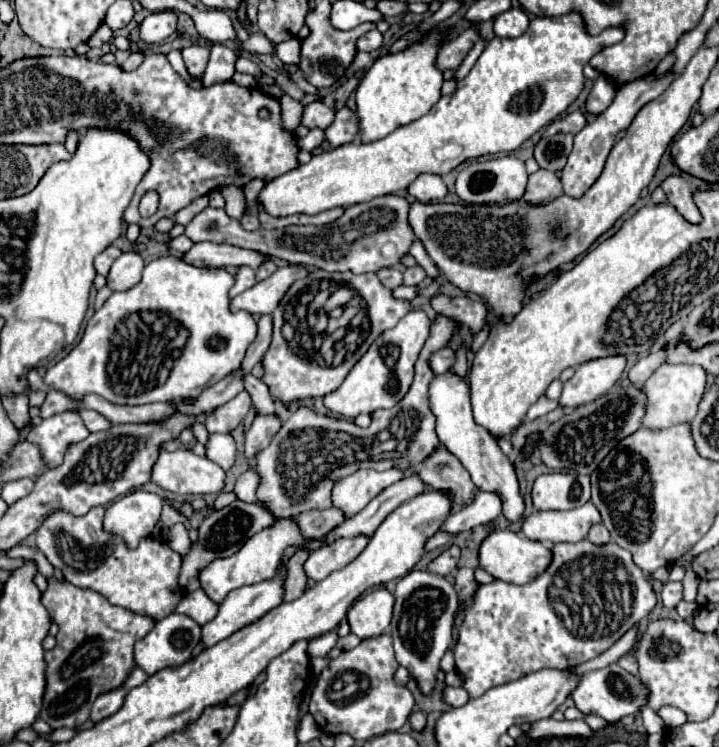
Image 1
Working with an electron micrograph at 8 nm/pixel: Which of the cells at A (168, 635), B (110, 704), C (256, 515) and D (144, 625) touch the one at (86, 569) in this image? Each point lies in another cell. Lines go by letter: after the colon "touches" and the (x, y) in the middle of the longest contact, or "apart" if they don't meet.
A: touches (166, 616)
B: apart
C: touches (179, 574)
D: touches (108, 600)

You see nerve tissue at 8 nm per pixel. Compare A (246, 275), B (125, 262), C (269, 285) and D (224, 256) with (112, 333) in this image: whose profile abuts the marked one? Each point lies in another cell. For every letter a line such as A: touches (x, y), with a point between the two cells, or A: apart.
A: touches (231, 287)
B: touches (133, 285)
C: touches (238, 310)
D: touches (196, 266)

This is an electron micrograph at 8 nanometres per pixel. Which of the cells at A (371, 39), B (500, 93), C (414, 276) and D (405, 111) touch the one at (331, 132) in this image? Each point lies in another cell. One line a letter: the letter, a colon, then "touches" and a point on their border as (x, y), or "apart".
A: apart
B: touches (341, 145)
C: apart
D: touches (358, 124)

